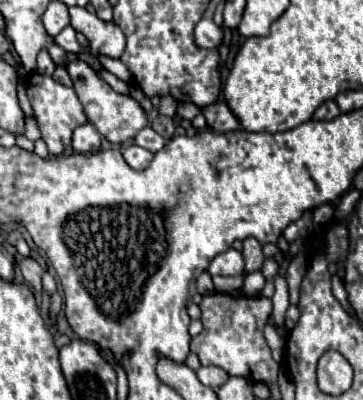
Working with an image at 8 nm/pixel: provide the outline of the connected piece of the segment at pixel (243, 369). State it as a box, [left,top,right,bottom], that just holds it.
[191,292,279,382]

